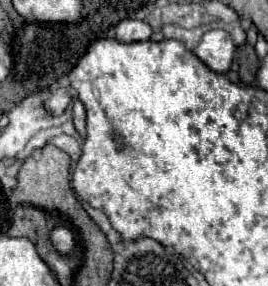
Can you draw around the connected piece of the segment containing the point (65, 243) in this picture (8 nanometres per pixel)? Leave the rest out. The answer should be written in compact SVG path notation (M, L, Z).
M55 225L51 229L50 240L55 247L55 251L59 251L63 257L69 257L75 253L75 245L77 245L76 237L68 225Z

